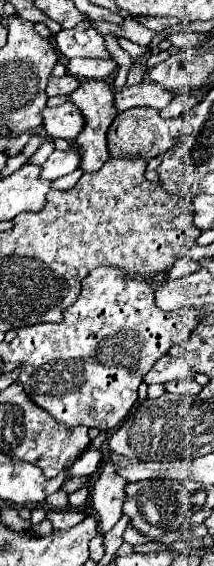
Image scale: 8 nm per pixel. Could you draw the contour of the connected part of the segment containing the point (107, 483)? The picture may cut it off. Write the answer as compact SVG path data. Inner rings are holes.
M107 462L99 480L95 482L91 500L93 500L93 510L99 516L99 532L107 534L123 516L121 506L125 500L125 480L115 474L115 464Z

